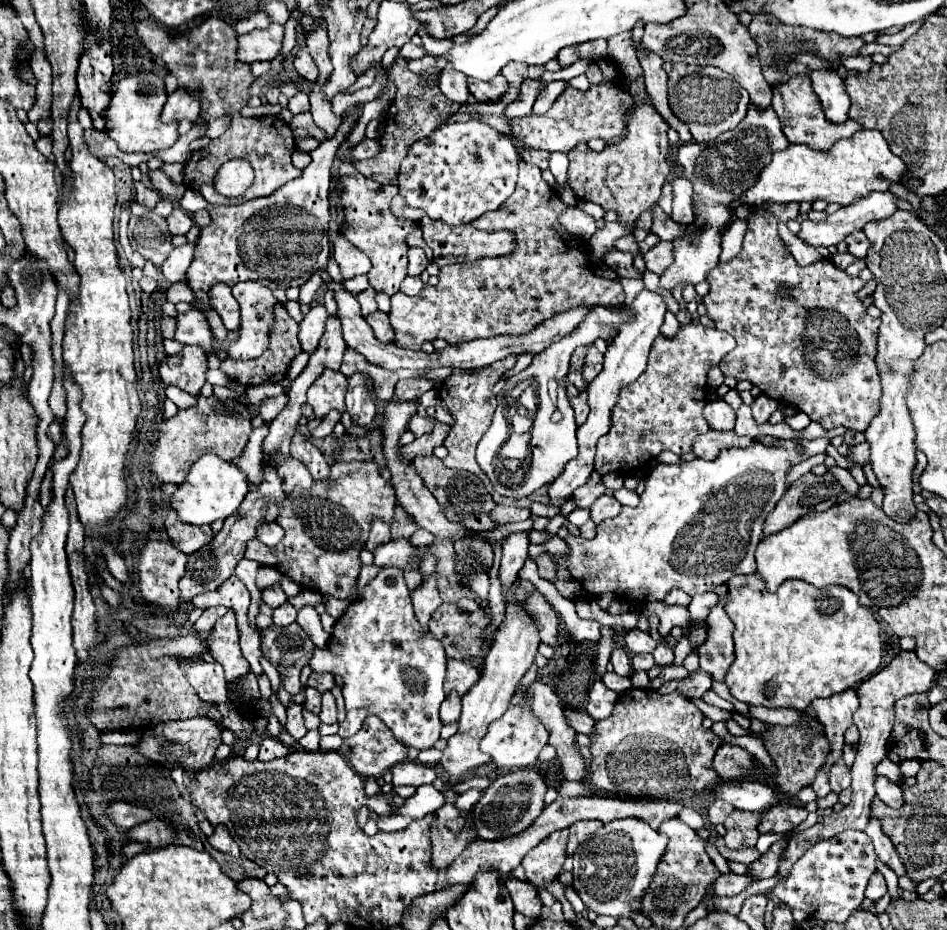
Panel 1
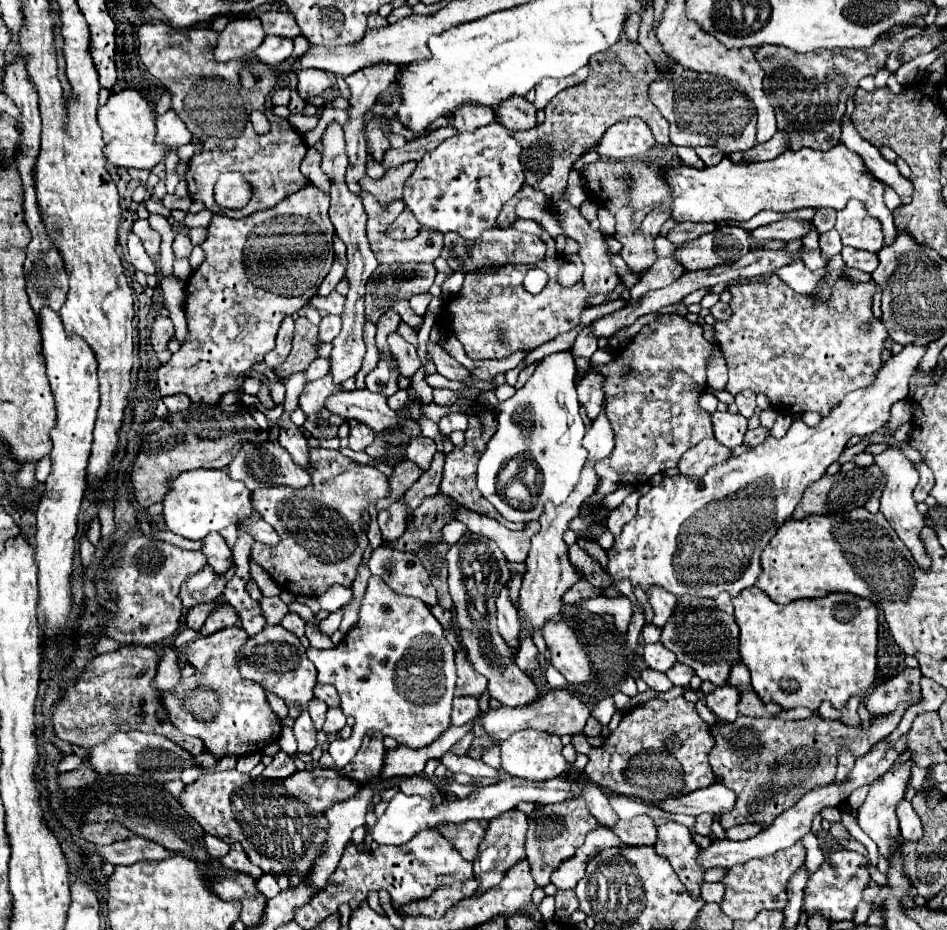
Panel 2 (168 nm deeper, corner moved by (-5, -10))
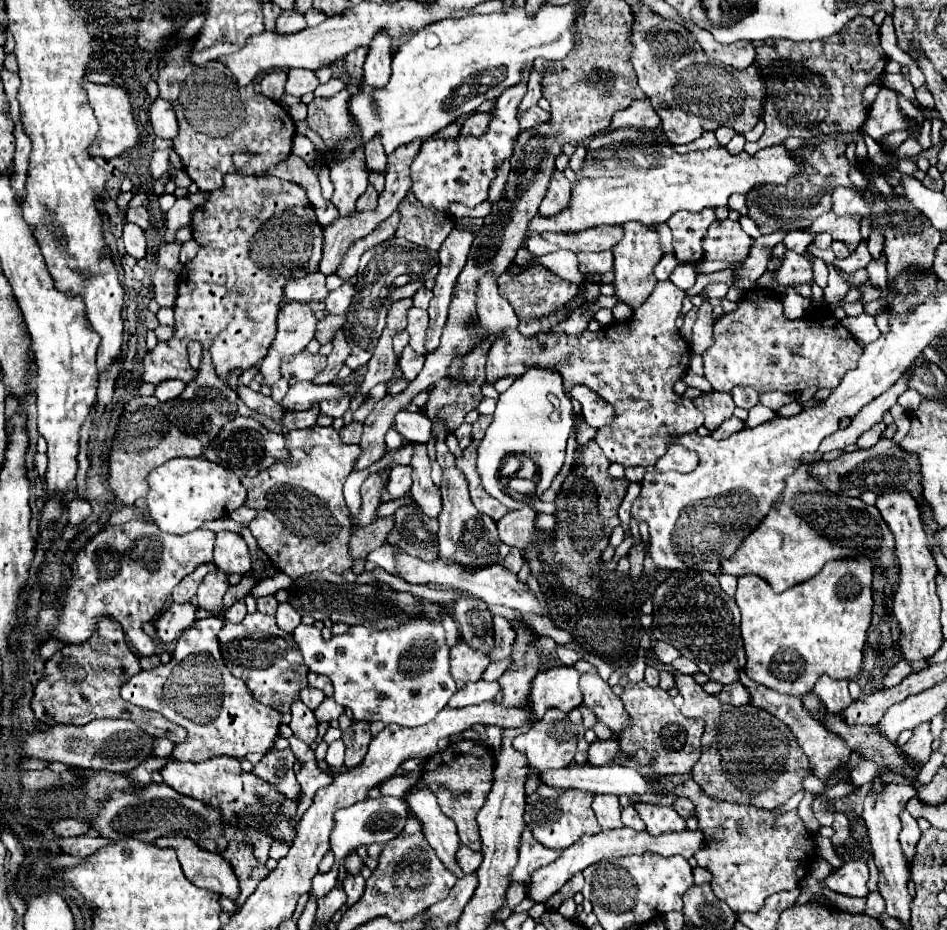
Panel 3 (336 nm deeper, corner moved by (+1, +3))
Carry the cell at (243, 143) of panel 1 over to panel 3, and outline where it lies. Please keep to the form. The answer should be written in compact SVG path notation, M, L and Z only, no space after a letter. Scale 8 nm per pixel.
M161 13L145 15L139 19L137 45L149 55L159 55L159 97L173 105L179 121L179 135L173 139L173 149L199 191L217 191L223 187L223 177L227 173L239 173L231 161L237 149L245 147L255 155L241 171L243 175L267 175L269 167L289 159L295 137L295 123L289 113L269 97L255 95L253 83L245 87L237 85L233 73L225 69L221 61L195 65L189 59L195 37L165 45L167 39L177 39L171 31L175 31L175 21L171 17L163 17Z

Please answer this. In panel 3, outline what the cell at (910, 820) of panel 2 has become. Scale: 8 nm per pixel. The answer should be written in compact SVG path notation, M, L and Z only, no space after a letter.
M903 811L903 813L899 815L899 819L901 819L901 825L903 825L901 835L899 835L899 841L901 841L901 847L903 847L905 855L907 855L907 861L911 863L911 859L913 859L913 855L915 855L915 845L917 845L919 837L921 837L921 831L919 831L919 827L917 827L915 817L911 817L909 811Z

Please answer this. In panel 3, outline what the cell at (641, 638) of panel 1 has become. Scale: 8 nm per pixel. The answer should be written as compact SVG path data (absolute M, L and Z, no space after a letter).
M657 641L657 643L653 645L653 653L657 655L657 659L659 659L661 663L667 663L667 665L679 657L677 649L673 649L673 645L663 643L663 641Z

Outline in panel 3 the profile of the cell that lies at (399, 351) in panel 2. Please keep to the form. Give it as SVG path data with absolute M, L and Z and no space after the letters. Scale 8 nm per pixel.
M407 345L407 347L403 349L401 357L399 357L399 367L401 367L401 371L403 371L403 377L409 379L409 381L413 381L413 379L417 377L417 373L421 371L423 361L425 361L425 355L415 353L415 351Z

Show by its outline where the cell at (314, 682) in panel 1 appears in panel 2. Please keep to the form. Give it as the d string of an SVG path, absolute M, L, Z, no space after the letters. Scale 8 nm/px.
M317 684L315 686L315 698L323 700L327 706L339 706L339 694L329 684Z

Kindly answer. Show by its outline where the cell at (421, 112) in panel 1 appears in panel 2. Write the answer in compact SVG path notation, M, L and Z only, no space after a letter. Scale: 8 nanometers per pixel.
M407 162L399 168L387 170L385 178L381 178L381 180L361 182L361 188L367 190L369 194L373 194L379 204L387 206L387 204L403 198L403 182L409 178L409 174L413 170L415 170L415 162Z

